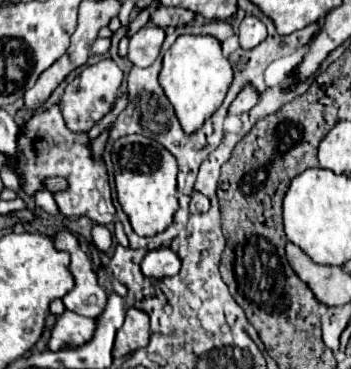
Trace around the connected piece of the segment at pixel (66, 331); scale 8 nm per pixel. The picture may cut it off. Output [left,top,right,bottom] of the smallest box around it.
[47,311,95,351]

